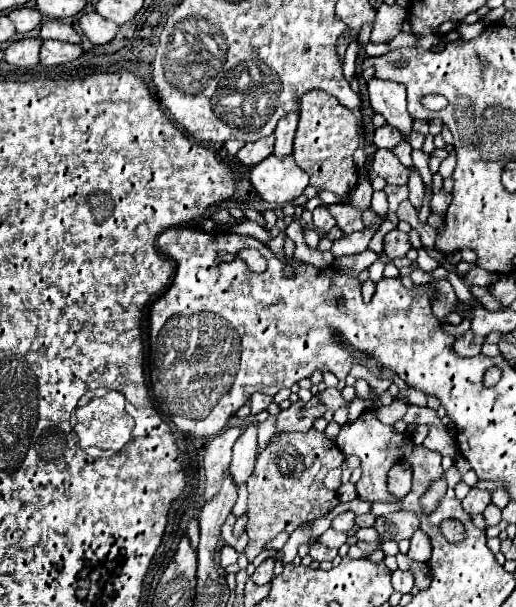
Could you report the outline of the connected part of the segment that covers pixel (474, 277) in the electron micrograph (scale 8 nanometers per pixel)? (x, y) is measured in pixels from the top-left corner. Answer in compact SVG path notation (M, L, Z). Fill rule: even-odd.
M476 266L467 273L467 276L463 278L463 281L468 285L475 284L477 286L487 287L494 284L499 278L499 274L488 273L486 270Z

